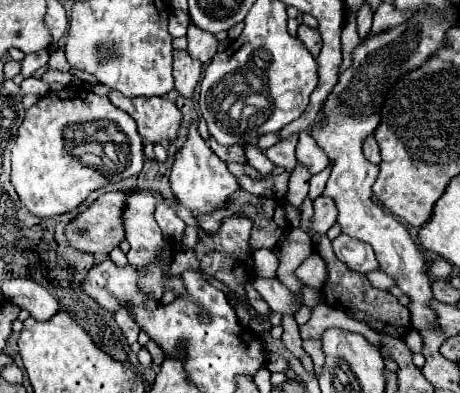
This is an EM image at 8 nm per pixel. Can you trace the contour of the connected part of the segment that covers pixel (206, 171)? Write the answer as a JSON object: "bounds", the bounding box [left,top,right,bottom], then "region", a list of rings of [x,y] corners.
{"bounds":[169,121,239,213],"region":[[[191,121],[189,129],[187,129],[187,143],[175,153],[169,185],[183,207],[189,207],[191,211],[199,211],[199,213],[213,211],[215,207],[221,207],[227,201],[227,197],[233,191],[237,191],[237,187],[239,187],[237,179],[229,173],[227,163],[221,161],[211,151],[209,143],[199,135],[195,121]]]}

